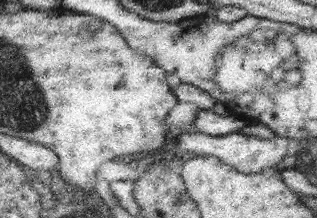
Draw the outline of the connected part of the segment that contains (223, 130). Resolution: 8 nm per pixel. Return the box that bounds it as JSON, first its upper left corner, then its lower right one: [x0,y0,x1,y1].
[194,108,251,137]

